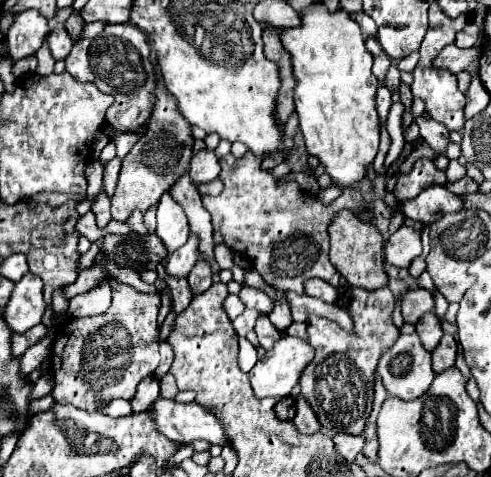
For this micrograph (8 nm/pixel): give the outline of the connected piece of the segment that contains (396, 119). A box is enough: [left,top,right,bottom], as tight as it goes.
[383,103,405,169]

